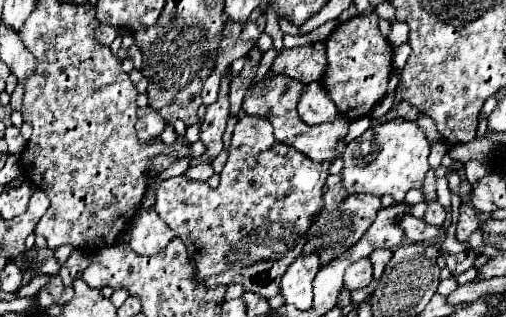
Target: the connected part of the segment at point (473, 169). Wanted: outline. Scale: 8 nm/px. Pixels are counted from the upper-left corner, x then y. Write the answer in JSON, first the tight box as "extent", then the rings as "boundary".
{"extent":[465,160,489,184],"boundary":[[[469,160],[469,162],[465,162],[465,176],[467,176],[467,180],[469,180],[471,184],[477,182],[477,180],[481,180],[487,172],[489,172],[489,166],[483,164],[483,162],[479,162],[479,160]]]}

